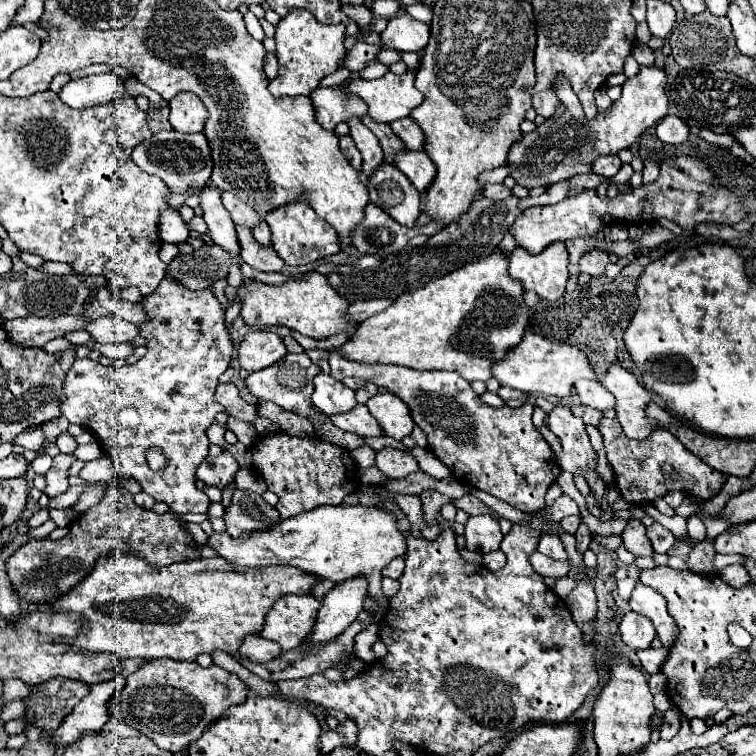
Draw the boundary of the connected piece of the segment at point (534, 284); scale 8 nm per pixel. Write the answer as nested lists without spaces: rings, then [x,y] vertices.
[[[551,243],[539,255],[529,255],[517,247],[509,255],[507,273],[521,283],[523,291],[535,291],[541,299],[555,303],[565,293],[569,253],[563,243]]]

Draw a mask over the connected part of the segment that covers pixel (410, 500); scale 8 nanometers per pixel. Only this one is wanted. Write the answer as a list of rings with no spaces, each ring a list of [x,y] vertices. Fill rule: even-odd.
[[[403,495],[401,501],[397,501],[397,505],[403,509],[403,513],[407,515],[407,519],[413,523],[413,525],[419,525],[423,527],[423,509],[421,509],[421,499],[419,495]]]

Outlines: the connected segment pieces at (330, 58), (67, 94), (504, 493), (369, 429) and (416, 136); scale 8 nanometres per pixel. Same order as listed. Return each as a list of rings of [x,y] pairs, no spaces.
[[[293,9],[285,19],[279,21],[275,29],[275,53],[279,61],[279,75],[269,83],[269,91],[281,97],[297,97],[297,95],[311,95],[323,77],[335,73],[345,57],[343,37],[345,25],[321,25],[309,11]]]
[[[115,73],[87,75],[77,81],[69,81],[57,95],[71,109],[85,109],[109,103],[119,95],[127,95],[125,87]]]
[[[331,351],[329,365],[331,377],[337,381],[343,381],[345,377],[361,377],[405,401],[413,421],[429,439],[429,451],[451,469],[459,483],[491,493],[525,513],[535,513],[545,507],[545,493],[559,477],[561,469],[549,443],[531,421],[533,405],[523,403],[517,409],[495,409],[483,403],[471,389],[471,383],[463,381],[463,377],[453,371],[415,371],[399,365],[365,365],[347,361],[337,351]]]
[[[357,405],[347,413],[337,413],[335,417],[331,417],[331,421],[335,427],[349,433],[357,433],[359,437],[381,437],[381,429],[377,427],[377,421],[371,417],[365,405]]]
[[[403,117],[403,119],[393,121],[391,129],[395,131],[395,135],[403,141],[403,145],[407,149],[419,149],[419,151],[423,151],[423,145],[425,145],[423,131],[419,129],[419,125],[411,117]]]

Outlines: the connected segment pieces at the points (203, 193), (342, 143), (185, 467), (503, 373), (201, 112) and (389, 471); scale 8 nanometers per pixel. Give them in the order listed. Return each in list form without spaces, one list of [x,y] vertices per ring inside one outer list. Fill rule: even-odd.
[[[203,187],[199,191],[199,205],[203,209],[203,219],[209,227],[211,239],[229,251],[231,255],[239,255],[239,241],[235,235],[235,225],[227,213],[227,209],[221,203],[221,191],[215,187]]]
[[[341,135],[341,137],[339,137],[339,149],[341,149],[341,153],[349,159],[349,163],[351,163],[357,171],[361,171],[361,153],[359,153],[359,149],[355,147],[351,135]]]
[[[169,277],[161,281],[151,297],[143,297],[139,303],[147,313],[147,321],[137,325],[139,335],[147,341],[147,353],[137,363],[123,367],[103,367],[91,359],[77,359],[67,371],[63,383],[67,399],[61,405],[61,415],[67,417],[69,423],[79,423],[93,431],[101,449],[109,453],[115,471],[125,477],[135,477],[145,493],[167,503],[173,513],[207,513],[209,497],[197,489],[195,472],[209,453],[205,429],[215,421],[215,415],[223,411],[213,395],[217,379],[227,371],[233,353],[233,343],[223,323],[223,309],[211,289],[191,291]],[[153,447],[161,449],[167,459],[165,467],[159,471],[151,471],[147,465],[147,451]]]
[[[525,333],[521,343],[509,349],[505,357],[493,365],[491,373],[499,385],[545,397],[569,397],[577,379],[595,379],[591,363],[583,351],[565,343],[553,343],[537,333]]]
[[[189,91],[177,93],[169,101],[169,107],[171,107],[169,123],[173,125],[175,131],[199,133],[205,127],[207,111],[195,93],[189,93]]]
[[[383,447],[381,451],[377,451],[375,465],[381,469],[381,473],[387,479],[401,479],[419,469],[417,459],[413,455],[409,455],[407,451],[393,449],[393,447]]]

